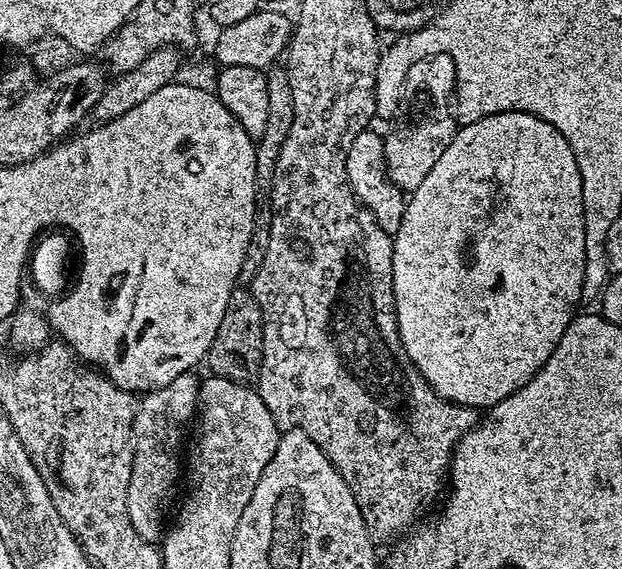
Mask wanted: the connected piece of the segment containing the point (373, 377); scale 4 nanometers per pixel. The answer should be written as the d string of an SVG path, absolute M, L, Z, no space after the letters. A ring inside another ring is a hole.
M290 36L287 56L284 58L286 61L283 61L283 65L289 75L295 111L291 115L291 131L287 131L287 139L283 139L283 147L275 163L273 185L267 191L273 214L269 217L269 238L265 241L265 254L261 257L261 266L253 277L253 294L251 294L251 300L261 313L262 325L261 368L255 378L257 394L263 399L267 411L271 411L278 430L302 429L329 456L329 462L337 468L343 483L347 483L351 495L355 495L355 503L359 503L363 523L367 527L369 536L377 543L389 540L392 542L400 538L426 516L424 513L428 511L429 504L437 496L440 498L446 488L449 462L453 460L453 448L461 442L463 434L473 429L479 420L478 410L439 396L411 363L397 330L395 291L393 290L393 237L387 231L383 231L379 223L375 223L375 219L357 202L357 196L351 191L347 179L347 151L355 140L355 135L366 132L370 128L369 120L373 116L376 118L379 113L377 64L381 62L383 52L381 44L379 37Z

